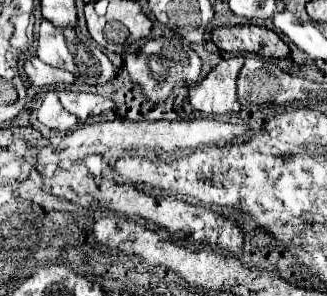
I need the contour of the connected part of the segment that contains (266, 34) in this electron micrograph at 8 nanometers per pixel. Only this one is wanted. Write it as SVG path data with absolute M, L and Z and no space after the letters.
M257 24L219 26L211 30L211 40L219 50L225 52L255 52L265 58L287 58L289 46L275 34Z

